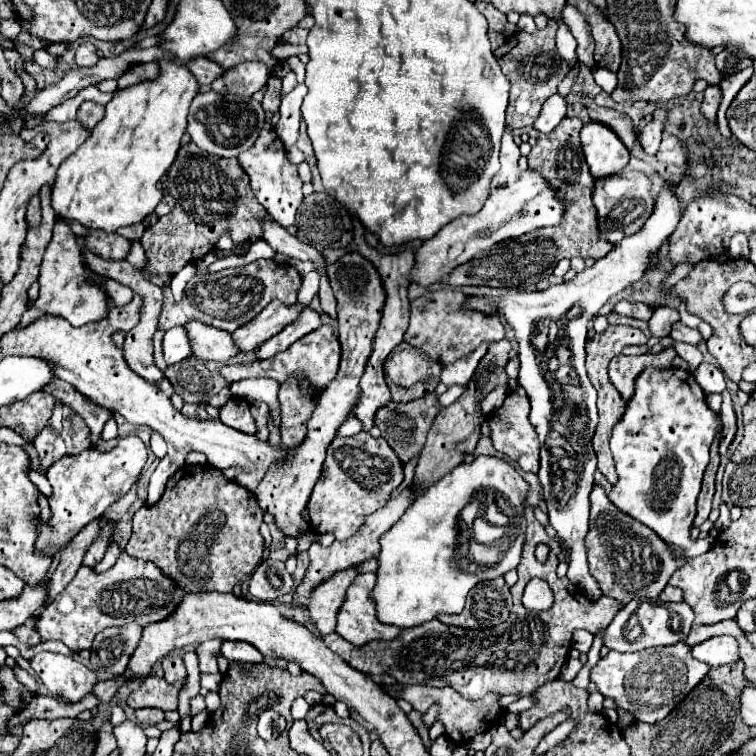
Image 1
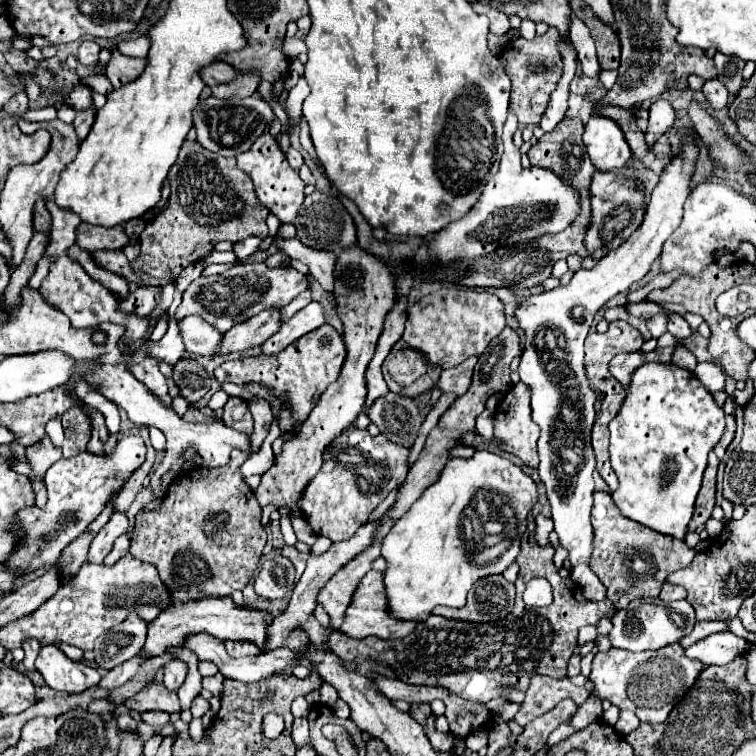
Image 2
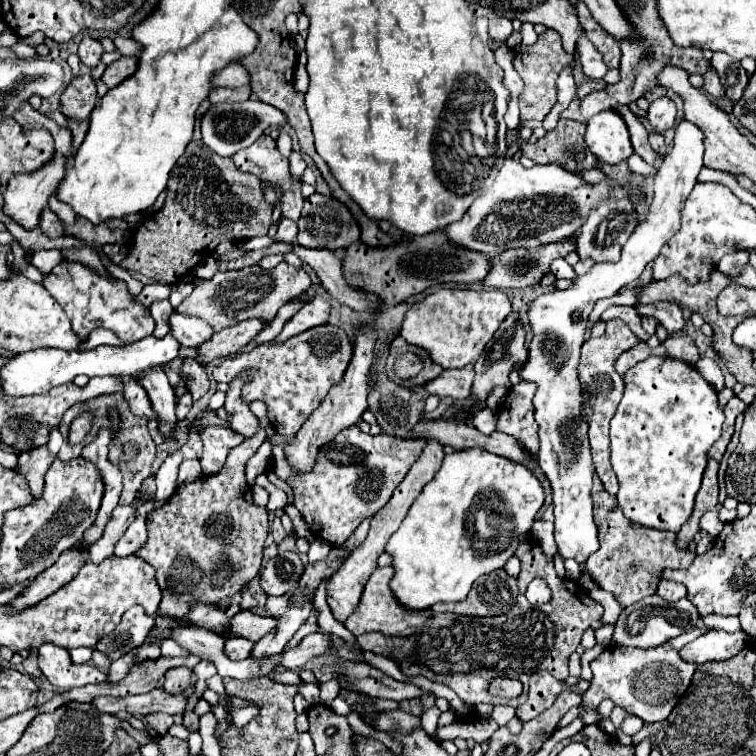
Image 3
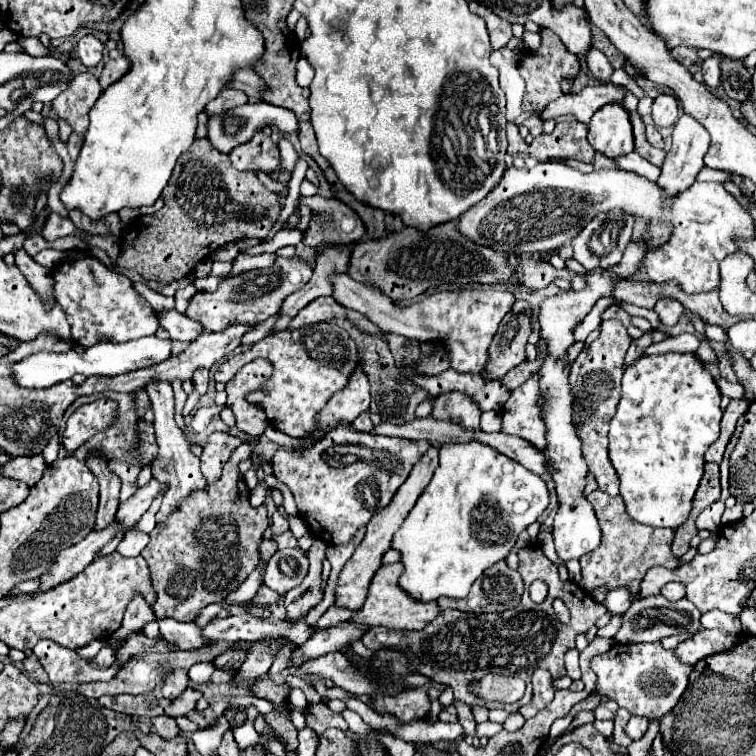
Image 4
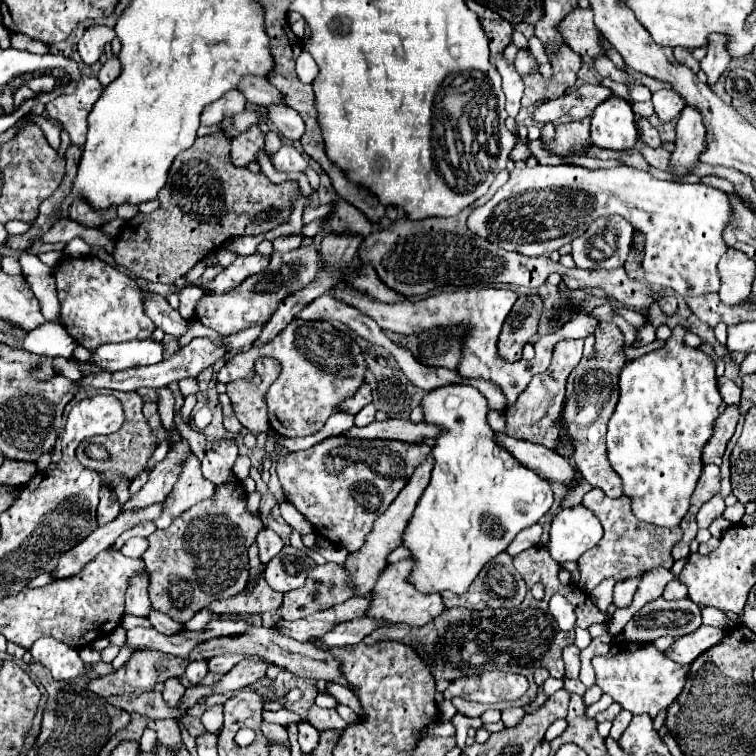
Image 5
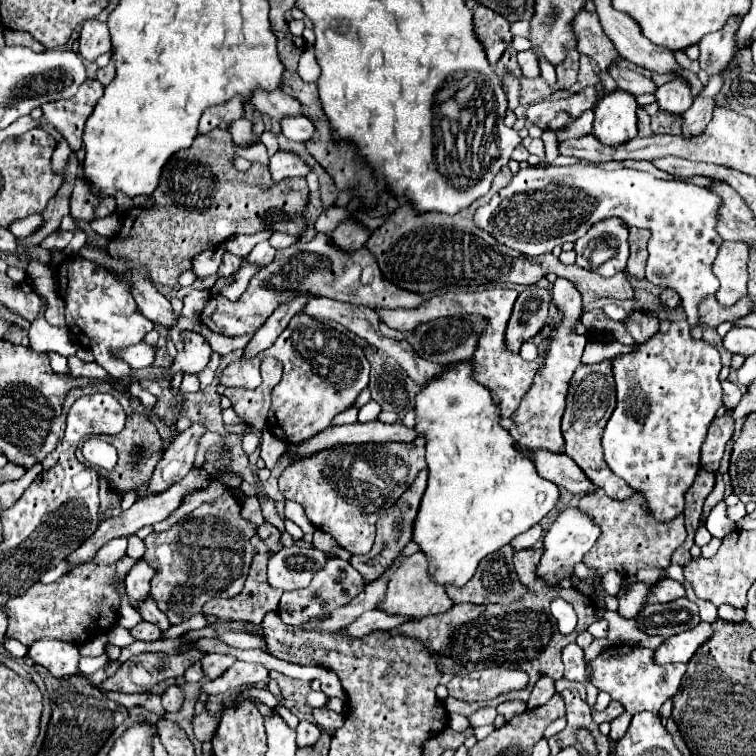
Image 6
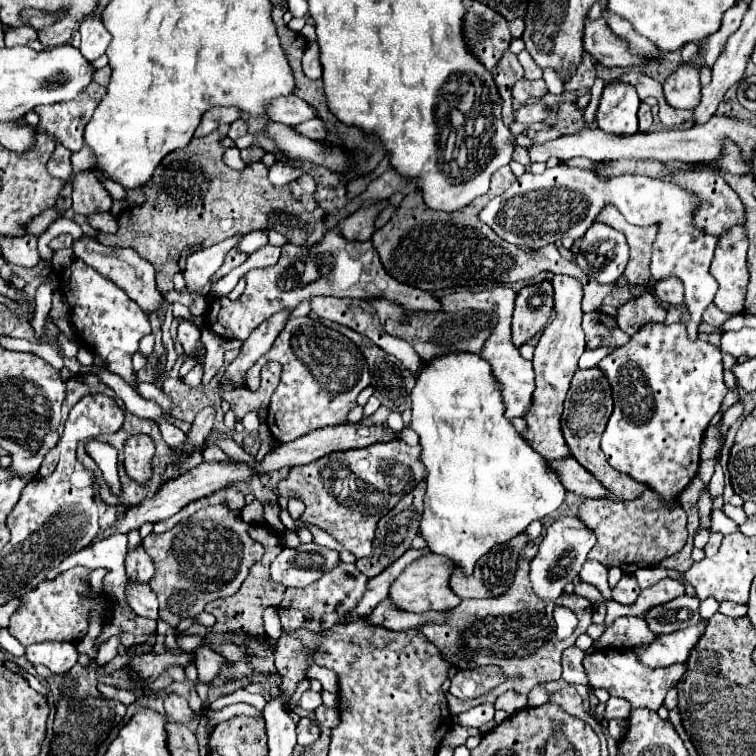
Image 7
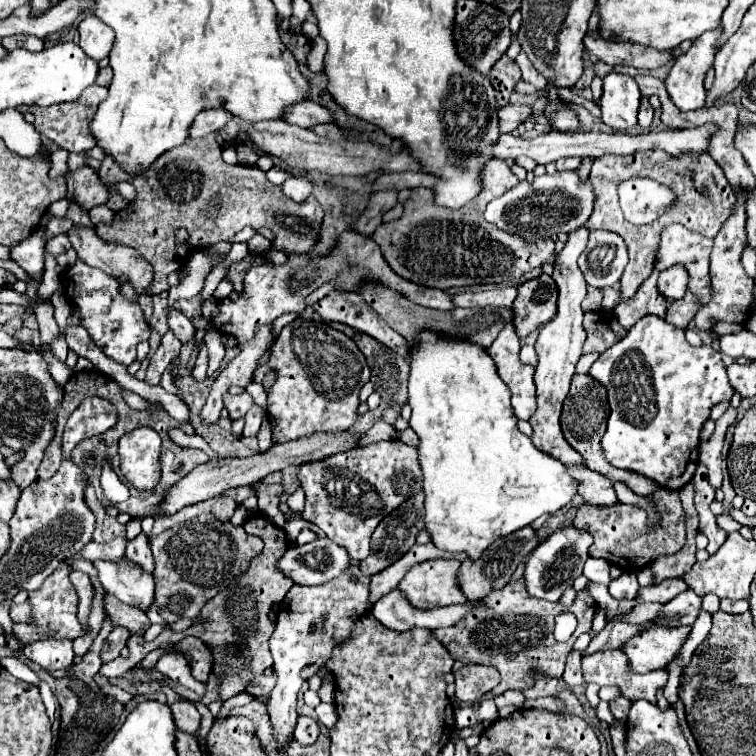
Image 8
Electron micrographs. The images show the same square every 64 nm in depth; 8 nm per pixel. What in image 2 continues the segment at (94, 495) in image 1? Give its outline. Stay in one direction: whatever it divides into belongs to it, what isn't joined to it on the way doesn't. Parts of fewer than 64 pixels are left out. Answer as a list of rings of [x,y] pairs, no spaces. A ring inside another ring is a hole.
[[[126,436],[118,442],[114,454],[110,456],[100,458],[100,456],[80,452],[74,458],[68,460],[62,458],[54,462],[44,476],[48,488],[46,506],[24,508],[20,514],[16,514],[16,524],[20,532],[24,532],[24,536],[20,536],[20,546],[16,546],[16,554],[12,554],[8,562],[4,562],[4,568],[10,574],[24,576],[56,564],[62,550],[88,528],[88,524],[102,512],[110,496],[122,488],[126,478],[136,468],[140,468],[144,458],[146,458],[146,446],[142,438]]]

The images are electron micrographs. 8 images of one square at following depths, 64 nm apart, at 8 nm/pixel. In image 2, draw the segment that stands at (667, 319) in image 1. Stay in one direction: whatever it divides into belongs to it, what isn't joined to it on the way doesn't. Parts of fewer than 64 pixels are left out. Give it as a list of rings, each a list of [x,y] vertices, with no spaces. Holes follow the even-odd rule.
[[[656,314],[650,320],[646,320],[646,326],[652,334],[652,338],[660,338],[666,332],[666,314]]]

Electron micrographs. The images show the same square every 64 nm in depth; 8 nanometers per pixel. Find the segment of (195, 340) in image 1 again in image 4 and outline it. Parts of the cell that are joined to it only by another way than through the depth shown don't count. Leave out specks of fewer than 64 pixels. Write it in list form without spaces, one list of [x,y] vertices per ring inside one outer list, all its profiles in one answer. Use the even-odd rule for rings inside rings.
[[[162,310],[162,312],[156,312],[156,318],[158,318],[158,324],[170,332],[170,338],[174,340],[180,340],[180,342],[192,342],[198,338],[200,330],[202,330],[202,324],[200,322],[194,322],[192,318],[176,312],[176,310]]]

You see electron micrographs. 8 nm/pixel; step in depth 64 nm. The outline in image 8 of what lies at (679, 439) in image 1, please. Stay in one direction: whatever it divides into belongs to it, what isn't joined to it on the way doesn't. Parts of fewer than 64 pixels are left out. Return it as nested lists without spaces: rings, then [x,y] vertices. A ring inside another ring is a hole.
[[[648,314],[640,318],[640,322],[636,322],[620,342],[604,350],[590,366],[588,374],[596,378],[596,382],[600,382],[608,392],[610,418],[602,436],[602,450],[606,460],[616,468],[626,468],[652,478],[670,490],[680,490],[686,486],[698,466],[698,436],[702,424],[708,420],[710,408],[718,402],[728,402],[734,396],[722,354],[706,344],[700,348],[690,346],[682,330],[674,328],[660,316]]]

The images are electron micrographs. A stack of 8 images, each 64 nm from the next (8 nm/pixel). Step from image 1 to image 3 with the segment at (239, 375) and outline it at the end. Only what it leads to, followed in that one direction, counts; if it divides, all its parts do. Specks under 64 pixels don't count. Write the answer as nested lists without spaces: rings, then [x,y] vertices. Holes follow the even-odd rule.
[[[330,324],[316,326],[290,338],[288,342],[264,342],[256,346],[252,352],[238,354],[226,358],[214,368],[216,382],[230,382],[244,368],[252,370],[252,380],[244,386],[242,398],[250,404],[252,400],[262,400],[268,406],[270,424],[276,428],[280,436],[296,436],[300,426],[308,420],[308,416],[320,406],[328,390],[340,382],[348,362],[352,360],[352,342],[348,334]]]

